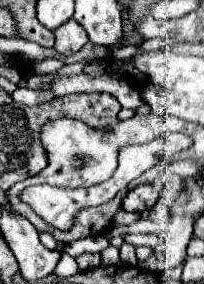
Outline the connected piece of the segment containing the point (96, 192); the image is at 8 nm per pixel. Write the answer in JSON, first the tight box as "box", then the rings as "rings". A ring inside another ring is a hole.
{"box":[22,160,142,230],"rings":[[[118,160],[118,168],[114,172],[114,176],[102,184],[90,186],[90,188],[52,188],[52,186],[32,186],[24,190],[22,200],[28,202],[38,216],[42,216],[48,224],[60,228],[60,230],[68,230],[72,226],[72,218],[74,214],[84,208],[84,206],[100,206],[108,200],[112,200],[112,196],[116,196],[118,190],[126,188],[134,178],[138,178],[142,174],[142,162],[134,162],[134,164],[122,164]]]}

